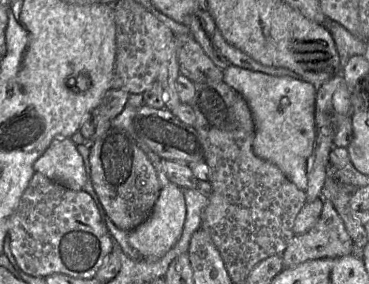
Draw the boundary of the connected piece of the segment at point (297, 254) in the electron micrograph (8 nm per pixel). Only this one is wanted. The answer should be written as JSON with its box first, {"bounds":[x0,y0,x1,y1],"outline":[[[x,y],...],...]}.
{"bounds":[282,200,353,268],"outline":[[[324,200],[317,224],[307,233],[294,235],[282,254],[283,267],[293,268],[309,260],[351,255],[353,241],[333,203]]]}

